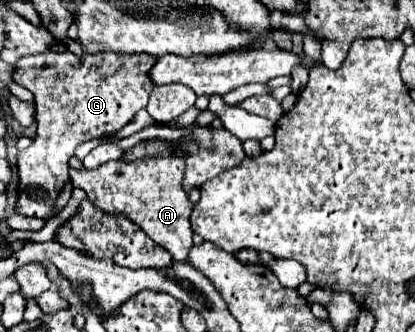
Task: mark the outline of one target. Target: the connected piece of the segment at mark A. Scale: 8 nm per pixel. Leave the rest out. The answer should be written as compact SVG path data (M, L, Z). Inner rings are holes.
M148 158L146 162L124 164L120 160L102 164L100 170L74 170L70 168L72 184L86 190L88 198L104 212L112 216L126 216L140 226L156 244L164 246L174 260L184 262L186 252L192 248L190 212L192 204L186 194L180 192L182 160L174 158Z

